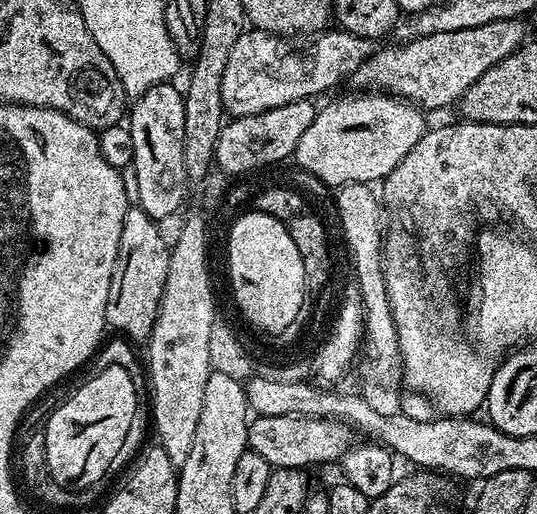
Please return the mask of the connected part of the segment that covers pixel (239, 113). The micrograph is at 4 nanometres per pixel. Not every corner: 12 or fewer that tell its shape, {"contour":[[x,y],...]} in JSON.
{"contour":[[339,28],[245,29],[222,72],[232,118],[332,90],[378,46]]}

